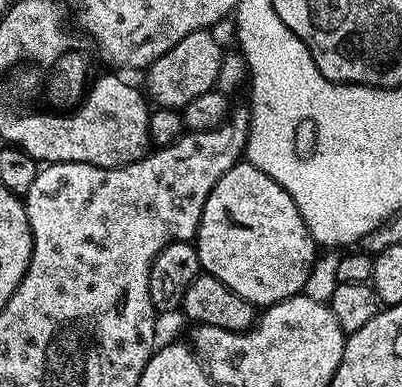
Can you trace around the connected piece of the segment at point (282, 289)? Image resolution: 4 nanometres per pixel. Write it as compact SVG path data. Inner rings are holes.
M247 162L222 174L214 190L210 190L194 243L201 269L257 306L301 295L318 251L290 194L274 178Z

